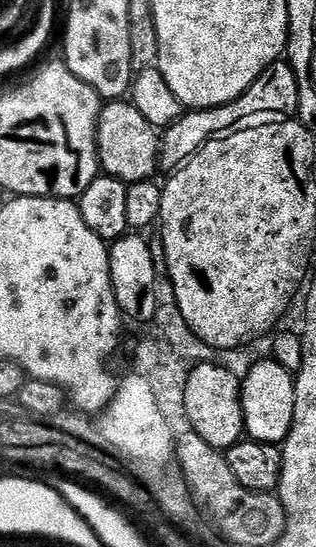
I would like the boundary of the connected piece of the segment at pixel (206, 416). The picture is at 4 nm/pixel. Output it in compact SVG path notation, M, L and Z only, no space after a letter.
M196 363L188 370L188 376L182 382L184 388L184 413L188 416L191 432L198 434L210 447L217 451L226 451L234 447L245 436L244 408L240 402L242 381L228 369L220 365Z

